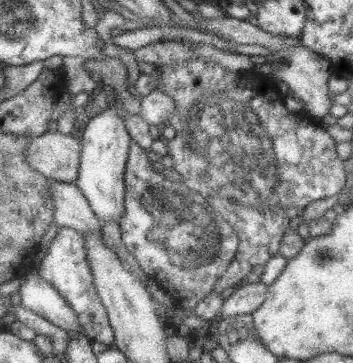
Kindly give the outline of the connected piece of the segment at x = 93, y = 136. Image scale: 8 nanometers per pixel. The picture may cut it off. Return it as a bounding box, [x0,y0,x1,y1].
[74,106,131,222]

